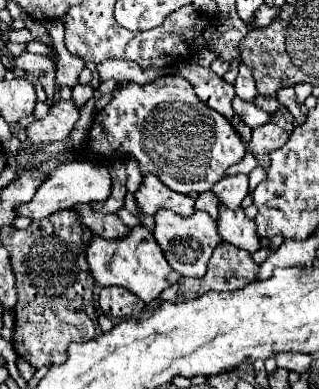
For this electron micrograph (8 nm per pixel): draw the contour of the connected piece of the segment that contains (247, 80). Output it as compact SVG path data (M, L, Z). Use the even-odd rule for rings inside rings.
M240 65L240 73L238 73L238 85L234 85L236 89L236 95L250 101L254 99L258 93L256 93L256 87L254 87L254 77L250 73L250 69L246 65Z

